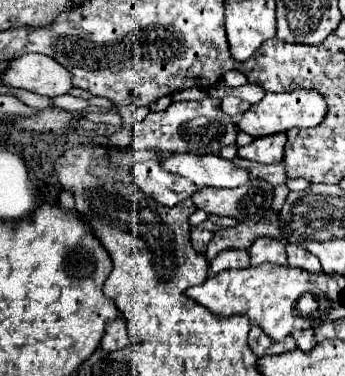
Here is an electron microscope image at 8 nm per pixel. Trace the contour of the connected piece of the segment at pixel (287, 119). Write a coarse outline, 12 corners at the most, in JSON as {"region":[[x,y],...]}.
{"region":[[312,89],[266,93],[240,119],[252,137],[318,127],[326,99]]}

